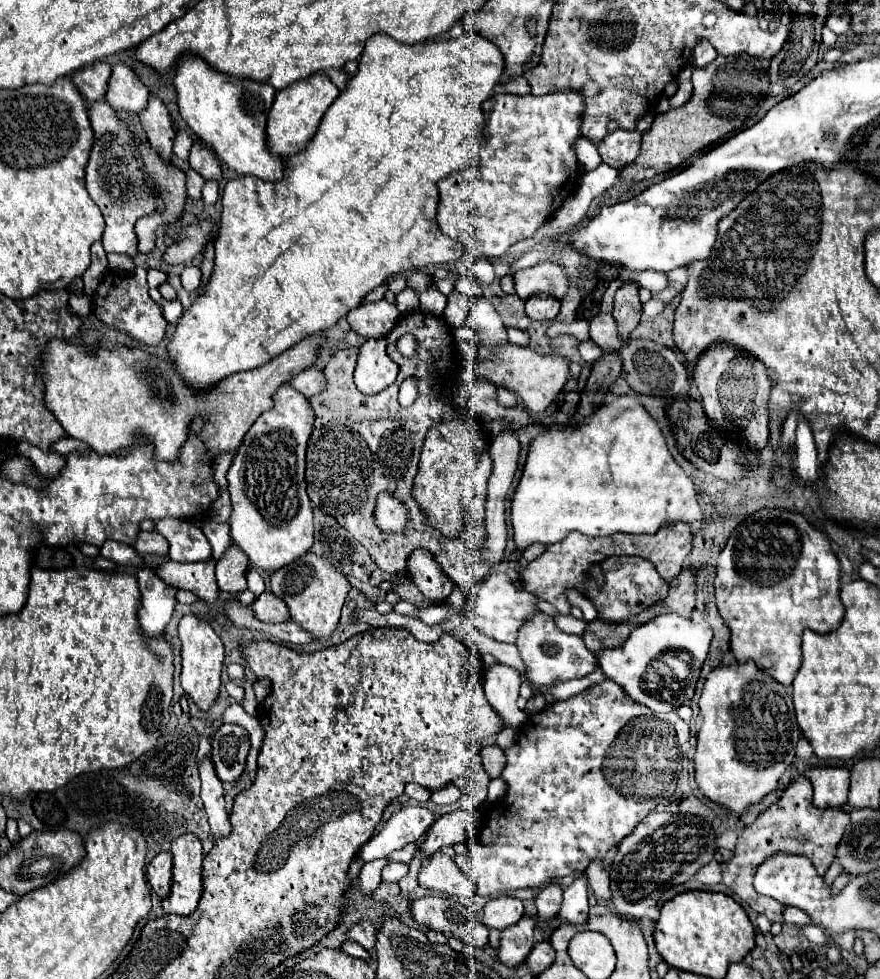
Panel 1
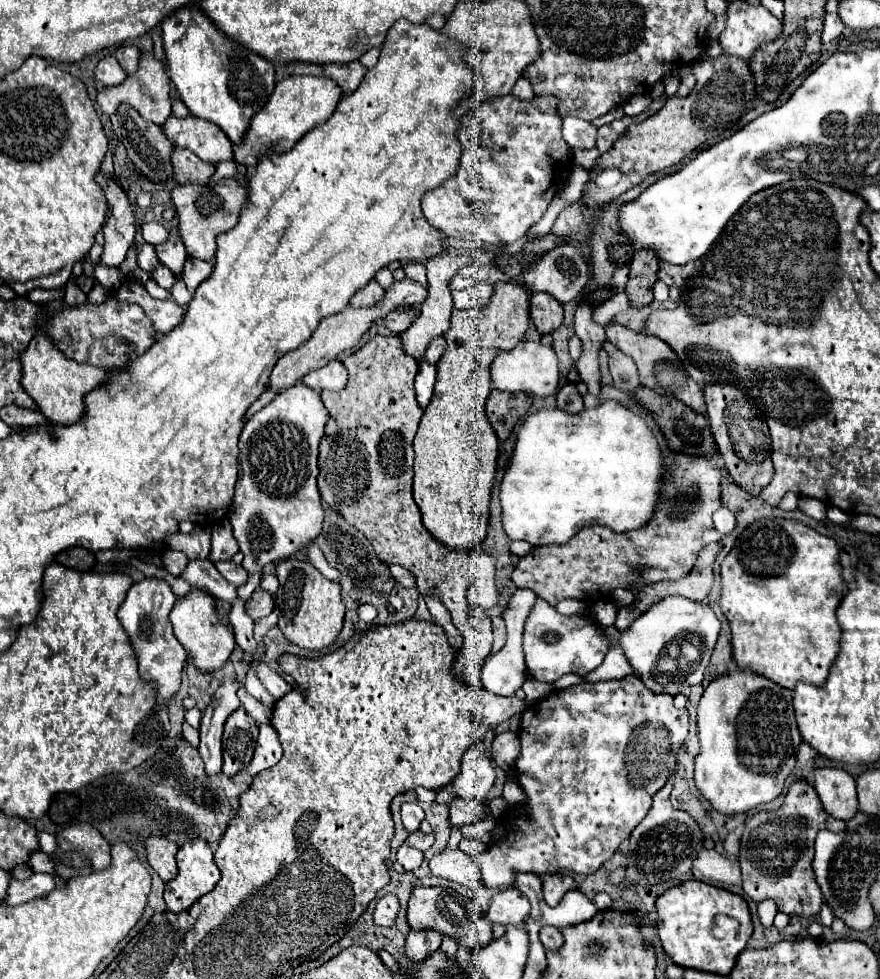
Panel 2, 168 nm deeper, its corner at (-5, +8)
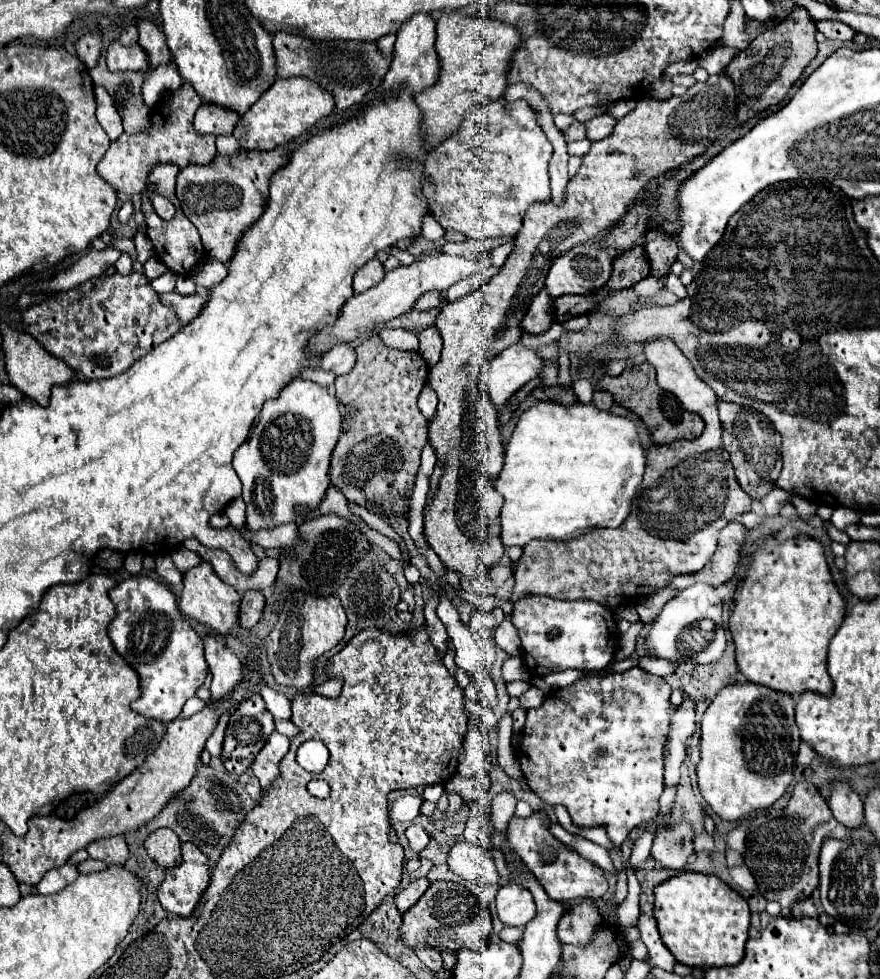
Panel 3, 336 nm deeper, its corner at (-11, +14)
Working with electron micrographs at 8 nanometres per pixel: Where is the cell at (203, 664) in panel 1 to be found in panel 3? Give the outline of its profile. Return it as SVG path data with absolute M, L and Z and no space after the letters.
M202 560L198 566L184 572L182 580L182 592L180 592L180 610L198 620L200 624L208 626L210 630L226 636L232 626L238 622L238 606L240 606L240 594L226 582L222 582L216 572L212 570L212 564Z

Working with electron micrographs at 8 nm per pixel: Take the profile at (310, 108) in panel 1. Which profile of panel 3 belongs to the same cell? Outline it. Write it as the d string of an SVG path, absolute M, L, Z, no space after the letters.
M276 78L276 82L238 120L234 138L244 150L272 150L288 144L334 110L334 98L306 78Z

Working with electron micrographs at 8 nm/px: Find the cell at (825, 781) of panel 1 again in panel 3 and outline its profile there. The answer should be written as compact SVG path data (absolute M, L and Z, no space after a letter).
M836 782L832 786L832 798L828 802L832 816L840 824L844 824L848 830L860 828L864 824L864 810L862 810L862 800L860 796L844 782Z

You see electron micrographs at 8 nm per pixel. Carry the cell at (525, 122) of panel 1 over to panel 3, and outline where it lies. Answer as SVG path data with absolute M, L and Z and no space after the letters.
M504 98L474 108L462 122L462 128L450 136L444 144L434 148L424 162L422 192L428 200L430 214L444 230L458 230L468 238L484 240L494 236L516 236L522 218L530 204L550 200L548 160L552 156L552 144L544 136L536 122L534 110L526 100L506 102Z

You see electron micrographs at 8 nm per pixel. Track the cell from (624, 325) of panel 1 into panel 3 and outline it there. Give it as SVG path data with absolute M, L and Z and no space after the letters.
M654 228L646 234L646 256L652 266L652 276L666 276L678 256L678 246L672 234L662 228Z

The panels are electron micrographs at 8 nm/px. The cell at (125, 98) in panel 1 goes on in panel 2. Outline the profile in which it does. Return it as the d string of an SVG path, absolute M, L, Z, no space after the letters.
M120 46L116 50L116 58L120 62L120 66L124 68L124 72L128 76L132 76L138 70L138 62L140 62L140 50L136 46Z

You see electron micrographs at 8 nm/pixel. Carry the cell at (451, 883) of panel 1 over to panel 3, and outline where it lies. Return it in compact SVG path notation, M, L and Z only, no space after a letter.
M456 842L448 852L448 866L452 872L456 872L468 882L498 882L498 872L494 866L490 844L476 846L470 842Z

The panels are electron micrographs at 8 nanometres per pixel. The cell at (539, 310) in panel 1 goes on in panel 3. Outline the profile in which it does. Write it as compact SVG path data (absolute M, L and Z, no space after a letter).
M542 290L530 304L526 316L522 318L522 332L542 334L552 326L552 298Z

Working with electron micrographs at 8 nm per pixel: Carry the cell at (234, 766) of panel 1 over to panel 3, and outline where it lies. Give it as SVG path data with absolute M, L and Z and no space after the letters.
M252 694L244 702L240 702L236 712L228 720L224 748L222 748L222 756L220 756L226 770L232 774L244 774L272 732L274 732L274 720L272 720L272 714L266 710L260 694Z

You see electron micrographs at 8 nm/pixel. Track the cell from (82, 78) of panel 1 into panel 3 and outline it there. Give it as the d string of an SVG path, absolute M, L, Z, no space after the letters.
M112 42L108 46L106 60L108 60L108 68L112 72L118 72L118 70L120 72L126 72L126 70L146 72L150 68L148 56L146 56L146 52L144 52L144 48L140 44L124 46L120 42Z

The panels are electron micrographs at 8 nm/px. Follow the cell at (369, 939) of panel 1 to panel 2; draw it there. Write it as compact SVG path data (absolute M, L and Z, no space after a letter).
M384 894L376 908L374 908L374 920L378 926L392 926L398 914L398 898L394 894Z

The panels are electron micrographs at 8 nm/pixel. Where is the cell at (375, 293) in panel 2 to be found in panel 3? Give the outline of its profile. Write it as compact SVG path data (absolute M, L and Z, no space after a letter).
M370 260L366 266L362 266L356 274L354 274L354 292L360 294L372 286L376 286L382 278L384 278L384 266L380 264L380 260Z

